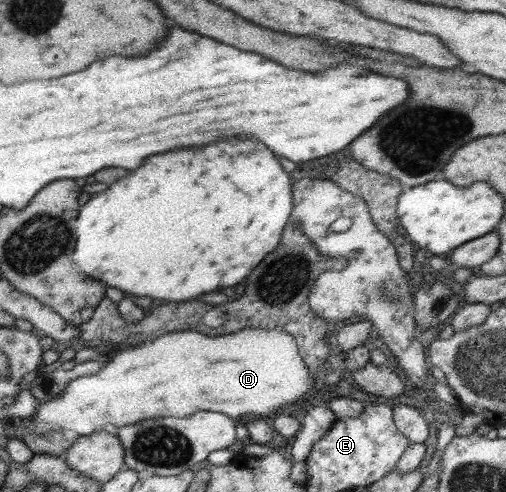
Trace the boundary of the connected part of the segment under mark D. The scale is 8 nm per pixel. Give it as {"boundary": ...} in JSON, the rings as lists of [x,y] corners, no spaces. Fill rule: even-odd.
{"boundary":[[[245,329],[243,331],[215,337],[206,336],[205,334],[194,331],[175,332],[161,336],[143,345],[139,345],[137,348],[129,348],[129,350],[125,350],[125,352],[119,352],[117,356],[113,356],[113,360],[108,361],[99,371],[70,380],[68,385],[63,389],[63,392],[55,397],[55,400],[39,403],[37,410],[35,410],[35,416],[33,416],[30,422],[32,422],[32,428],[34,428],[38,434],[46,434],[46,432],[50,430],[52,430],[52,432],[74,430],[81,436],[89,436],[95,431],[101,431],[106,424],[113,424],[113,426],[121,428],[122,426],[135,424],[139,421],[159,419],[167,416],[183,419],[184,417],[192,416],[196,411],[219,412],[229,416],[231,419],[237,419],[246,414],[260,415],[263,418],[272,418],[277,414],[277,410],[279,410],[285,402],[297,400],[303,393],[312,388],[313,383],[314,375],[310,374],[310,370],[302,361],[295,338],[291,336],[291,334],[281,331],[280,329]]]}

